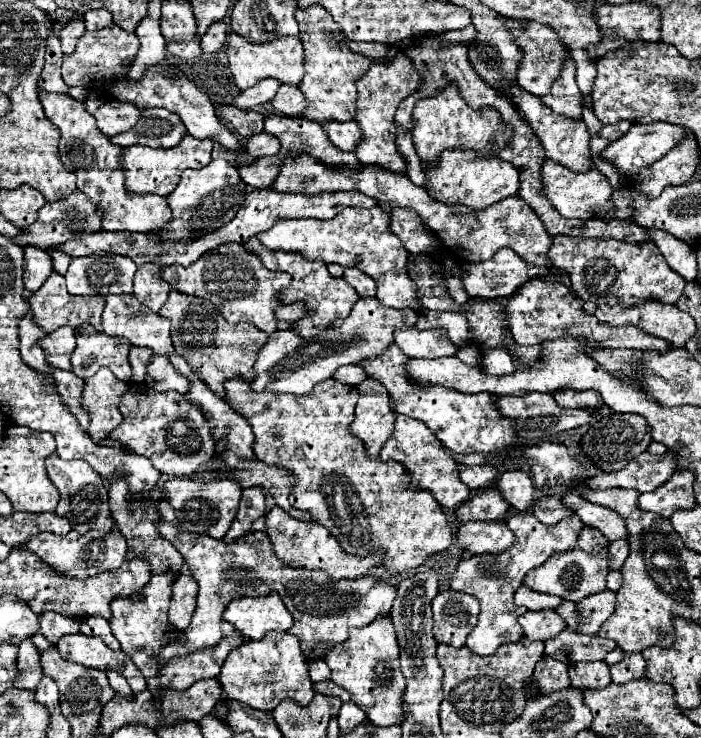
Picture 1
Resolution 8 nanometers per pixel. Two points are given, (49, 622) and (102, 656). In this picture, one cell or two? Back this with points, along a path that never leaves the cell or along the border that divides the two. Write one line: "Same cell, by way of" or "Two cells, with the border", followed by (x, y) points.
Two cells, with the border (55, 644), (64, 635), (80, 632)

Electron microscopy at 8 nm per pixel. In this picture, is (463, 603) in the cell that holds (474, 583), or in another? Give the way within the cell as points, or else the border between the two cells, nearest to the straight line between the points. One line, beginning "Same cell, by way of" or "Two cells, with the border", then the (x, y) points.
Two cells, with the border (447, 586), (453, 590), (474, 595), (479, 601), (478, 622), (468, 635), (465, 646)

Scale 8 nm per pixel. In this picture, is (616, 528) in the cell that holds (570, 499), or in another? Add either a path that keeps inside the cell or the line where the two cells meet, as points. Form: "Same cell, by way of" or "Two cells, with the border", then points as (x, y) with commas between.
Same cell, by way of (612, 524)

